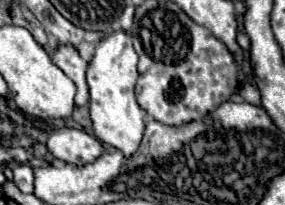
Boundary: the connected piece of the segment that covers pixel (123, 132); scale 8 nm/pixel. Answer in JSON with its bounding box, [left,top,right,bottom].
[86,29,146,157]

